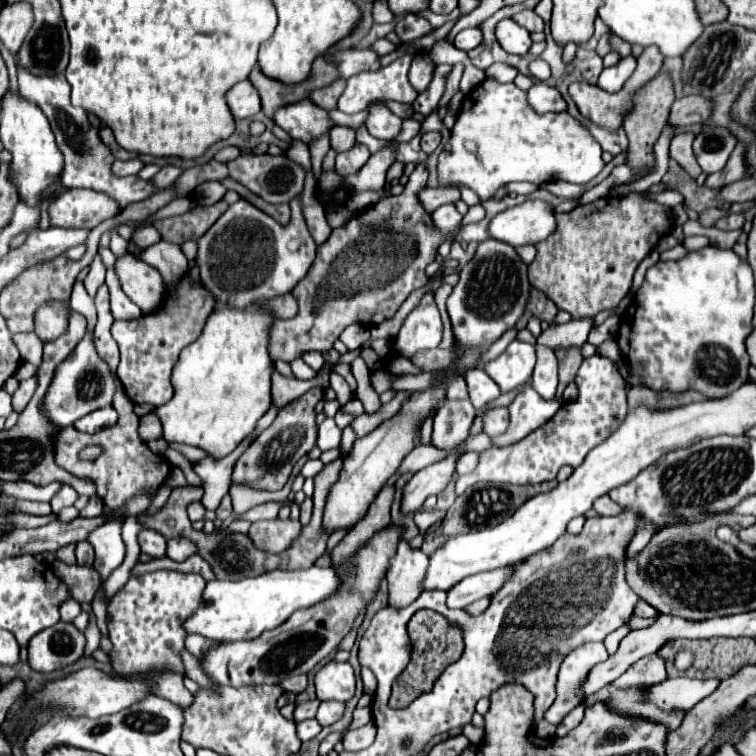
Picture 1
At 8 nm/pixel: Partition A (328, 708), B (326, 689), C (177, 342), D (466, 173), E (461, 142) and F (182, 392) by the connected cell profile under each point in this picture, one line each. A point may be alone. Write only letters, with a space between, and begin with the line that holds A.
A
B
C
D E
F

